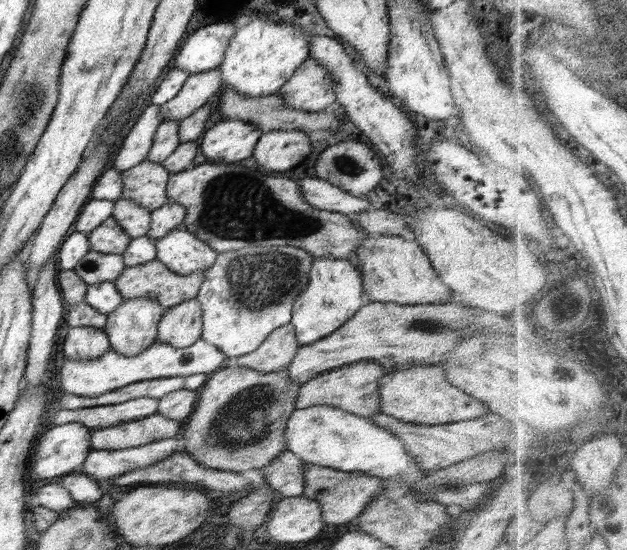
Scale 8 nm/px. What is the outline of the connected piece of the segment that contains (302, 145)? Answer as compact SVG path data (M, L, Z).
M278 129L260 136L250 159L254 157L266 171L288 171L302 163L310 151L309 134L297 129Z

